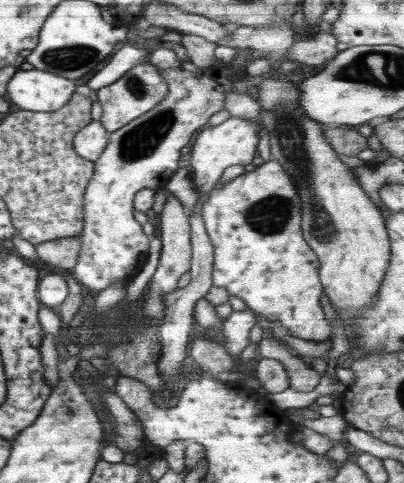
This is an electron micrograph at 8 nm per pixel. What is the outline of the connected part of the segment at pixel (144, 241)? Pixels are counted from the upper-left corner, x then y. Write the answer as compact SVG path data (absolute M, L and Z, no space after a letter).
M237 54L228 64L217 62L216 65L199 68L196 74L184 69L166 68L160 70L160 75L168 83L168 94L162 103L154 109L150 109L143 116L136 118L133 122L109 134L107 146L93 162L94 173L92 179L88 181L86 189L84 189L84 227L82 227L82 232L79 235L80 256L76 265L69 270L74 280L87 287L89 292L97 294L117 282L130 283L144 266L152 240L144 234L142 225L134 219L134 197L143 188L151 188L155 192L165 188L172 174L185 161L180 154L181 148L188 147L192 135L196 131L198 132L198 129L208 126L210 117L224 109L226 95L230 95L232 91L236 92L234 82L246 80L248 64L235 66L236 56Z

